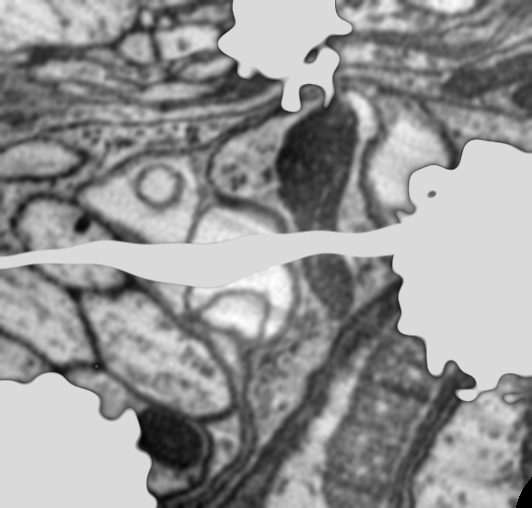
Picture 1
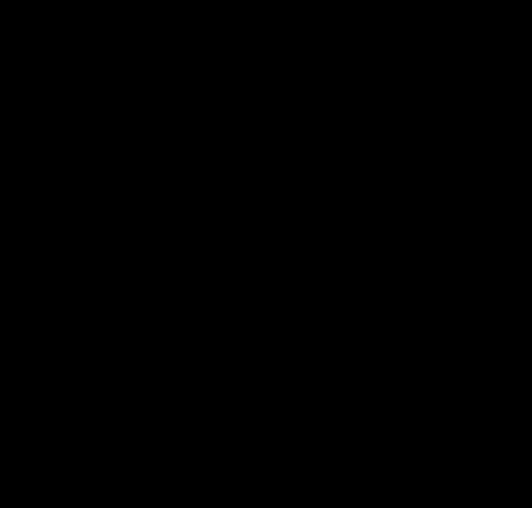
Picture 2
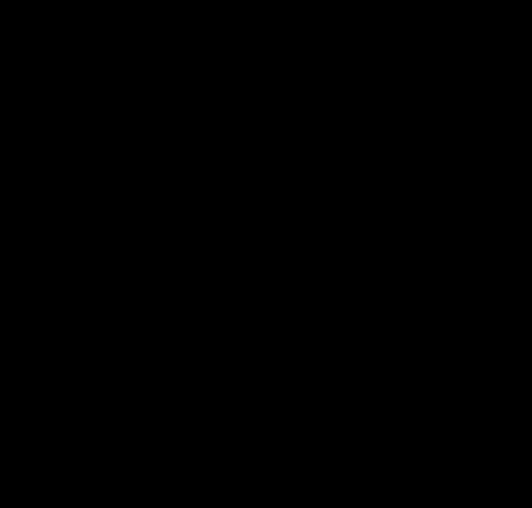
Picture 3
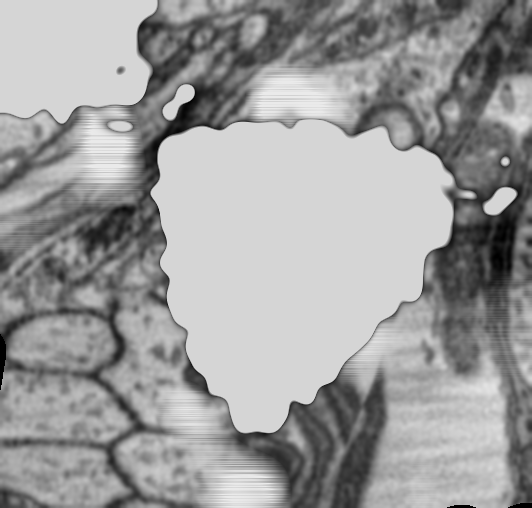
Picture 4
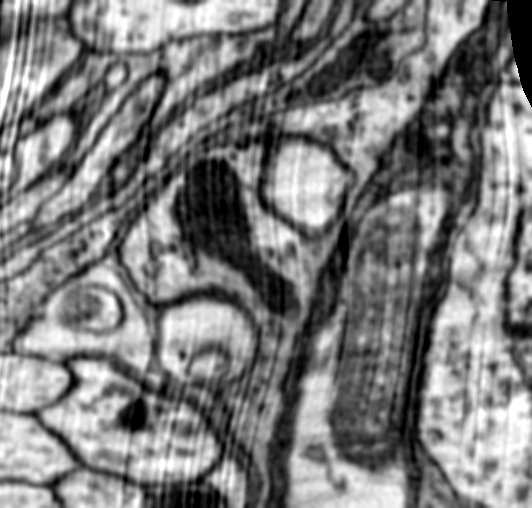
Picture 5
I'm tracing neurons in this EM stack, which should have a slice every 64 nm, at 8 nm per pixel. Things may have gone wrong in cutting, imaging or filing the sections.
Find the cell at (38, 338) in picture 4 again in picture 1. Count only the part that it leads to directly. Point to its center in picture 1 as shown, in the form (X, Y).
(65, 240)

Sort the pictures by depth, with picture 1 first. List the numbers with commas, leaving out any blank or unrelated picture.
1, 5, 4

